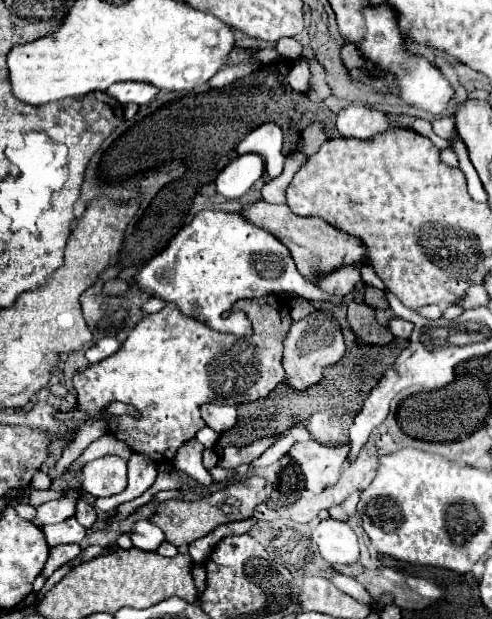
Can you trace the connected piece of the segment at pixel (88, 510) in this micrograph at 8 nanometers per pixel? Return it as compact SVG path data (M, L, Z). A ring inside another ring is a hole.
M83 500L77 502L75 510L77 510L77 512L75 512L75 518L77 518L77 522L79 522L83 528L89 528L89 526L97 520L97 510L95 510L91 504L83 502Z

